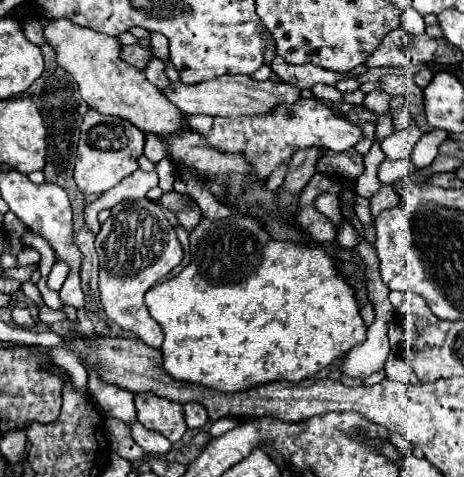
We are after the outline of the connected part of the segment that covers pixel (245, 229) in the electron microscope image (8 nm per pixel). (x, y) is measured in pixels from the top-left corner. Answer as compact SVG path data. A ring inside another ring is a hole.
M227 216L219 220L201 218L189 234L189 246L189 266L145 294L149 314L165 332L163 366L175 380L203 384L219 392L241 392L273 380L297 384L365 340L367 326L359 316L355 292L337 276L333 256L329 256L329 248L337 246L335 242L285 244L285 240L273 240L259 220Z

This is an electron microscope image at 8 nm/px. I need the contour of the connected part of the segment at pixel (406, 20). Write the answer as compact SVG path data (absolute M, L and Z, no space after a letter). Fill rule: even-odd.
M407 8L403 14L401 14L401 22L403 22L403 28L411 34L411 36L417 36L421 32L425 32L425 24L423 24L423 18L417 10L413 8Z

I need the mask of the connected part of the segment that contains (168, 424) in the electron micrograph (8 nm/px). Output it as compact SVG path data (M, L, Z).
M135 394L135 408L137 408L137 420L159 434L163 434L167 440L177 442L187 430L187 424L183 420L183 404L161 400L153 394Z

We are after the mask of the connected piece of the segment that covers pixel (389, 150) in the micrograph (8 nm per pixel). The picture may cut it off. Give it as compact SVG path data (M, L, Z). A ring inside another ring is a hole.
M412 119L409 126L386 137L381 143L381 149L387 160L399 160L410 156L413 148L421 136L425 133L418 123Z

